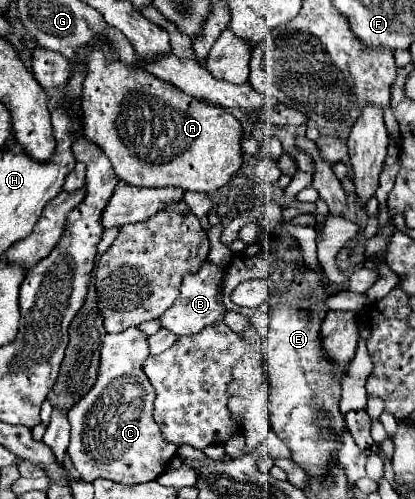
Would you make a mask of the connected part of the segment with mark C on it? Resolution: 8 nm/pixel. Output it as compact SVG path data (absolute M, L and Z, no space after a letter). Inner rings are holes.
M137 327L107 335L101 347L99 373L93 389L67 413L71 425L67 453L85 483L93 483L95 479L111 479L115 483L153 481L165 471L177 451L177 445L167 443L161 437L159 425L153 421L155 391L143 371L147 357L147 335Z

